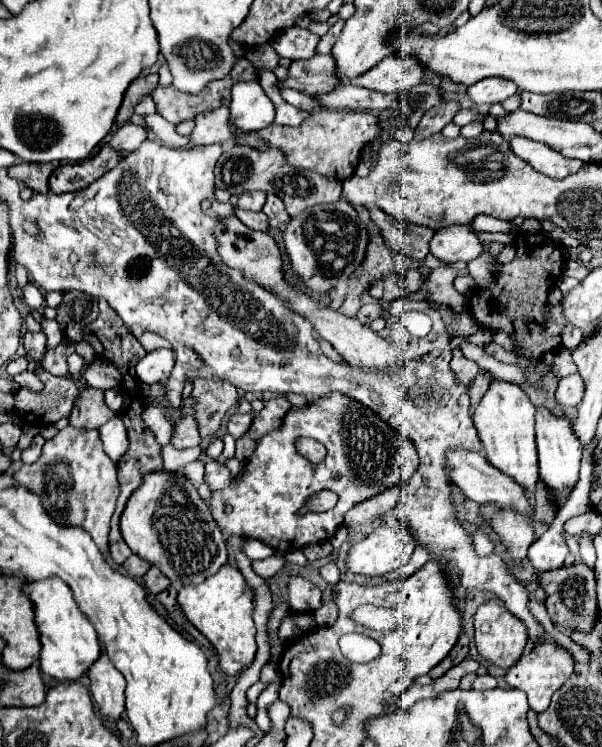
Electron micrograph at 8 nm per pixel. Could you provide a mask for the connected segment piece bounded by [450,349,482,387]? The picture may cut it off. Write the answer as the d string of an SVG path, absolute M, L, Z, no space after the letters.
M454 349L454 357L450 361L450 369L456 371L456 383L462 387L470 387L474 377L482 371L474 361L466 359L460 349Z

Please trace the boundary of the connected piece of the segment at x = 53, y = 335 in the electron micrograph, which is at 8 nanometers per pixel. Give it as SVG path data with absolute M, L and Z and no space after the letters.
M42 317L42 327L44 327L44 333L48 337L48 347L58 347L62 343L62 339L64 339L64 333L60 331L58 323Z

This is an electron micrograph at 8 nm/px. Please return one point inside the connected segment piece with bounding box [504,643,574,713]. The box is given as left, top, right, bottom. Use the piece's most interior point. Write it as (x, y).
(539, 673)

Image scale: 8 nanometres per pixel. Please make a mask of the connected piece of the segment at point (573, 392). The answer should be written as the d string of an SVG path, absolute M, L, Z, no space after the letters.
M568 375L562 377L558 381L558 389L556 389L556 401L564 407L574 407L574 403L580 403L580 391L584 387L580 387L580 375Z

